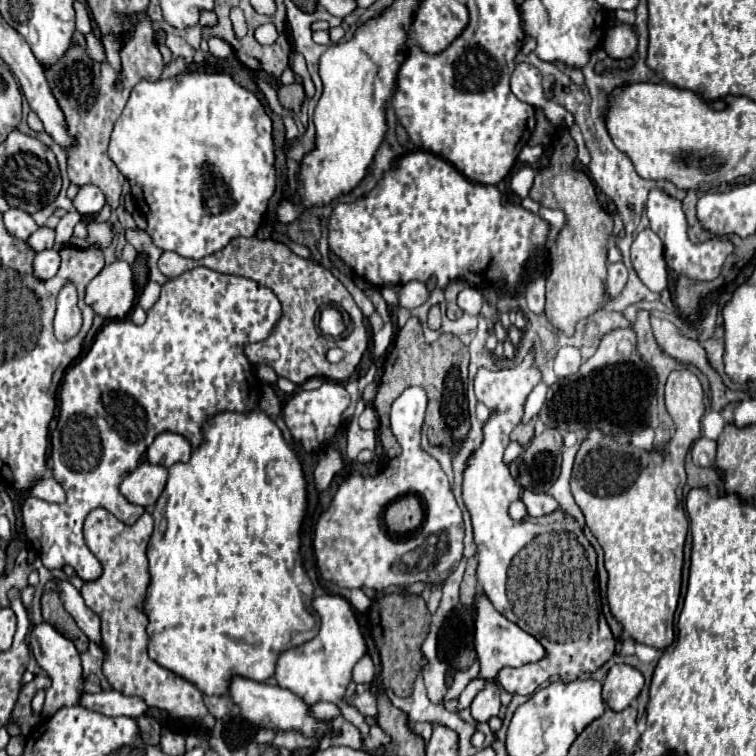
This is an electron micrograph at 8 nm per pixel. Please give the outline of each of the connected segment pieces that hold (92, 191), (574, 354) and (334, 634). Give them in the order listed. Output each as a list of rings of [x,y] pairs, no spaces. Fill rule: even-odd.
[[[94,184],[82,186],[72,202],[74,202],[74,208],[76,208],[82,216],[94,216],[94,214],[98,214],[98,212],[104,208],[104,204],[106,204],[104,192],[100,192],[100,188],[96,188]]]
[[[562,346],[554,358],[554,372],[558,378],[566,378],[576,374],[580,364],[580,350],[576,346]]]
[[[324,594],[316,598],[312,602],[312,608],[320,616],[320,632],[310,642],[298,648],[290,648],[280,656],[276,664],[276,674],[274,674],[278,680],[278,686],[292,690],[310,706],[320,700],[336,704],[342,716],[348,722],[352,722],[362,732],[362,736],[366,736],[370,728],[366,722],[366,716],[344,700],[346,688],[352,680],[352,668],[366,654],[366,642],[356,620],[356,612],[350,606],[350,602],[338,594]]]

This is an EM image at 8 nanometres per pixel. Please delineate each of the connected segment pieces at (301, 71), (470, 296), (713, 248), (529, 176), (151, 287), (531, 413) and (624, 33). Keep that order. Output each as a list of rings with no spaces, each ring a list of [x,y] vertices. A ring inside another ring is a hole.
[[[292,52],[292,58],[290,58],[290,68],[296,76],[300,76],[302,84],[304,84],[304,90],[308,96],[314,94],[314,84],[310,80],[310,74],[306,70],[306,64],[304,64],[304,56],[300,56],[300,52]]]
[[[466,286],[460,294],[458,294],[458,306],[468,312],[468,314],[478,314],[480,306],[482,306],[482,294],[476,288]]]
[[[660,190],[650,192],[648,202],[646,202],[646,214],[648,214],[648,220],[650,220],[650,228],[664,242],[664,258],[666,258],[666,264],[674,272],[686,274],[692,280],[712,280],[712,278],[718,276],[722,262],[732,252],[732,242],[728,242],[724,238],[710,238],[708,242],[692,244],[686,236],[686,218],[684,218],[684,212],[682,212],[682,204],[674,198],[666,196]]]
[[[524,166],[520,168],[514,176],[512,176],[512,182],[510,182],[510,188],[520,196],[520,198],[526,198],[529,195],[530,188],[532,188],[532,180],[534,180],[534,168],[530,166]]]
[[[148,282],[148,286],[144,288],[144,292],[142,292],[140,298],[138,298],[138,304],[140,304],[144,310],[150,310],[152,304],[158,300],[158,296],[160,296],[160,284]]]
[[[540,382],[540,384],[534,386],[534,390],[530,392],[530,396],[528,396],[528,400],[526,400],[522,422],[528,422],[530,418],[534,418],[534,416],[542,410],[542,406],[544,406],[544,402],[546,402],[546,392],[548,392],[548,386],[546,386],[544,382]]]
[[[618,24],[606,32],[604,48],[612,58],[628,58],[636,52],[638,36],[632,24]]]

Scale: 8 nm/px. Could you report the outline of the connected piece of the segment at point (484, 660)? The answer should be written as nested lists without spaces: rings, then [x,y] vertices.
[[[484,594],[474,596],[474,608],[476,608],[476,630],[474,630],[474,648],[480,662],[480,676],[492,682],[500,668],[506,666],[522,666],[528,662],[538,662],[546,652],[542,644],[524,632],[520,626],[512,624],[508,618],[504,618],[496,608],[492,608],[492,602]]]

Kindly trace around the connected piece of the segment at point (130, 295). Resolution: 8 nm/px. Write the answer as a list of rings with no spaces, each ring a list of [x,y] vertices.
[[[116,260],[86,288],[86,304],[104,320],[124,320],[134,308],[136,292],[128,262]]]

